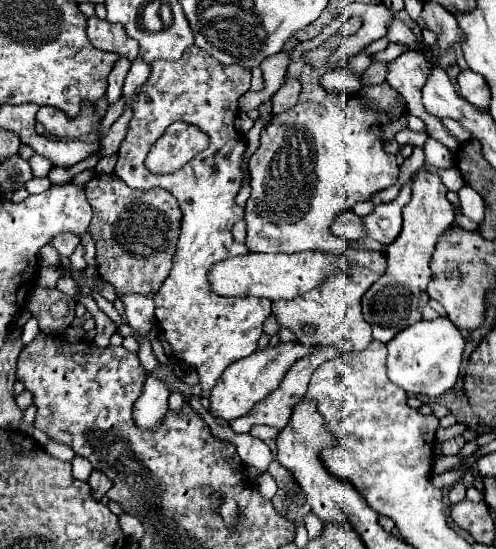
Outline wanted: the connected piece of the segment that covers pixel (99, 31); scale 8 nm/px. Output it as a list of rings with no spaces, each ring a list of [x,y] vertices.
[[[91,16],[87,20],[87,36],[91,44],[95,44],[95,48],[117,52],[119,56],[125,56],[131,62],[137,58],[139,44],[137,40],[125,34],[121,24],[109,24],[105,20],[99,20],[97,16]]]

